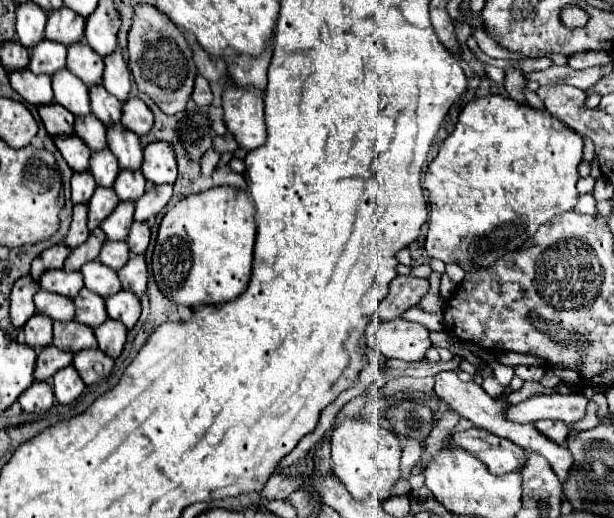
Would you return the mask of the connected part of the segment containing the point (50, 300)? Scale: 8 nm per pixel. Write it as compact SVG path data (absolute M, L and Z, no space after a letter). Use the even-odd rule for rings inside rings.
M38 291L34 295L36 311L50 315L54 321L70 321L74 319L74 301L66 299L64 295L54 295L48 291Z

